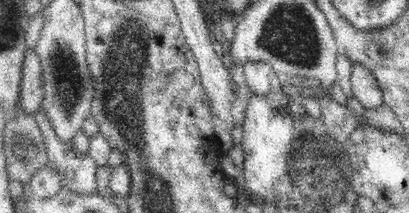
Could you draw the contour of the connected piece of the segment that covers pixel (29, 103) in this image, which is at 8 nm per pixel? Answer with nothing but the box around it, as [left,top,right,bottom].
[19,50,44,115]

